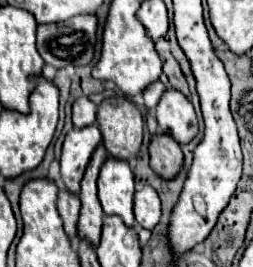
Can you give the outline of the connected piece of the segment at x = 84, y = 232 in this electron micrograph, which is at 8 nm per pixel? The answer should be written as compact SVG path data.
M100 145L92 159L90 165L84 173L82 179L82 189L80 189L80 201L82 201L82 211L80 211L80 221L78 221L78 239L88 241L92 247L96 247L100 243L100 233L102 233L102 205L98 201L98 193L96 193L96 179L98 179L98 171L102 167L102 163L106 161L106 151Z

